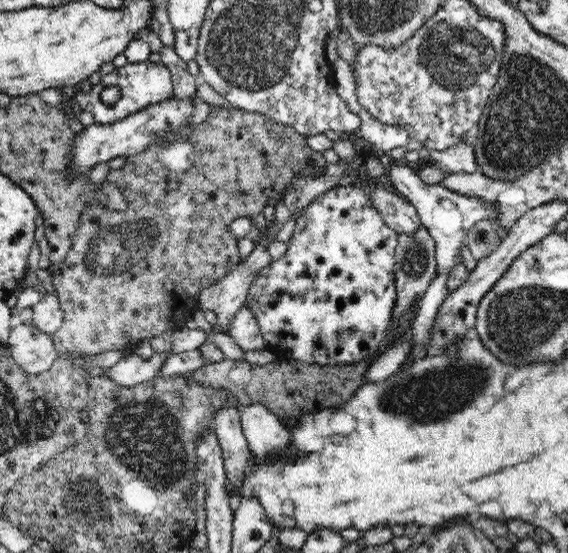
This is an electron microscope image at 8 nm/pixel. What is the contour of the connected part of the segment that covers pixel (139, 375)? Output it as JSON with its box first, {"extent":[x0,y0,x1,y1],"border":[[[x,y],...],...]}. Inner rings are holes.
{"extent":[106,349,174,387],"border":[[[170,349],[164,354],[153,353],[150,359],[143,360],[137,354],[129,352],[126,358],[107,368],[106,378],[123,387],[145,383],[159,377],[160,365],[174,353]]]}

